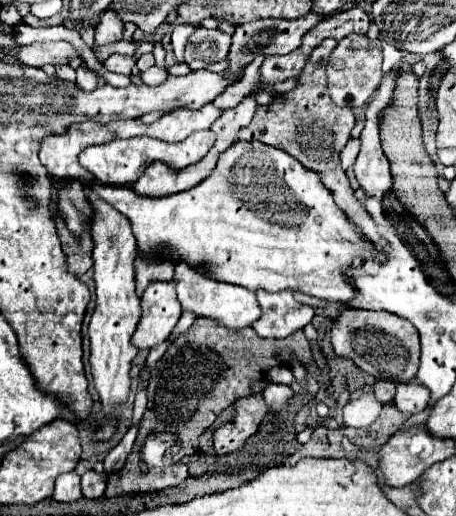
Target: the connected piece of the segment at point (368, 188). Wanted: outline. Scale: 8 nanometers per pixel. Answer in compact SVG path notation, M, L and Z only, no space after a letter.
M395 66L393 70L387 72L387 76L383 78L383 84L377 88L373 100L367 104L367 112L365 112L365 128L361 132L361 150L359 150L359 156L357 156L357 162L355 162L355 176L361 184L361 188L365 190L367 196L375 196L375 198L383 198L389 190L391 190L391 172L389 172L389 160L387 156L383 154L383 148L381 148L381 140L379 140L379 116L385 112L385 108L389 108L389 102L393 102L393 88L395 88L395 80L397 76L403 72L401 66Z

